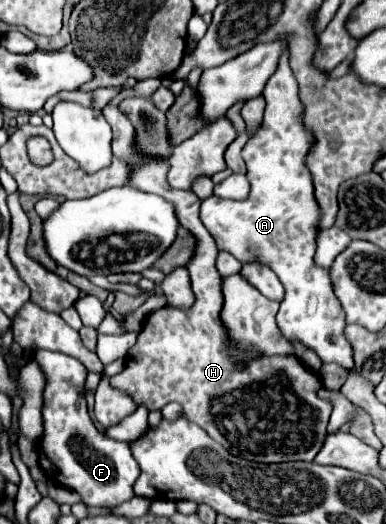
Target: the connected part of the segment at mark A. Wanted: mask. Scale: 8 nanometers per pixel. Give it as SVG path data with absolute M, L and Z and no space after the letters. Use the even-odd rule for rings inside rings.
M288 54L280 58L280 66L276 68L276 74L268 78L266 88L264 88L264 98L266 98L266 112L264 112L264 122L260 130L246 142L242 156L248 166L248 180L252 184L250 194L246 200L226 200L226 198L216 198L210 196L202 202L200 208L200 218L212 238L218 244L218 250L226 250L232 256L240 260L240 250L246 258L246 262L262 262L270 266L280 282L284 284L284 300L280 302L280 310L276 314L278 328L282 330L286 340L300 340L308 348L312 348L322 362L338 362L340 366L352 370L352 348L344 338L344 312L336 296L332 294L330 278L326 268L318 268L312 262L314 250L316 250L316 234L318 234L318 206L314 200L314 190L312 190L312 176L308 168L304 166L304 156L312 144L312 134L304 130L300 124L300 100L298 100L298 84L294 80L294 74L290 70Z

